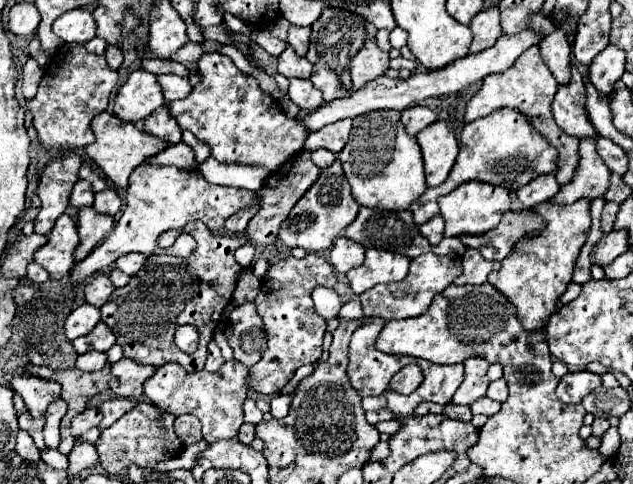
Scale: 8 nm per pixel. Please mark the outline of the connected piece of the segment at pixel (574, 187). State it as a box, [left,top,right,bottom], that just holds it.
[552,136,610,204]

